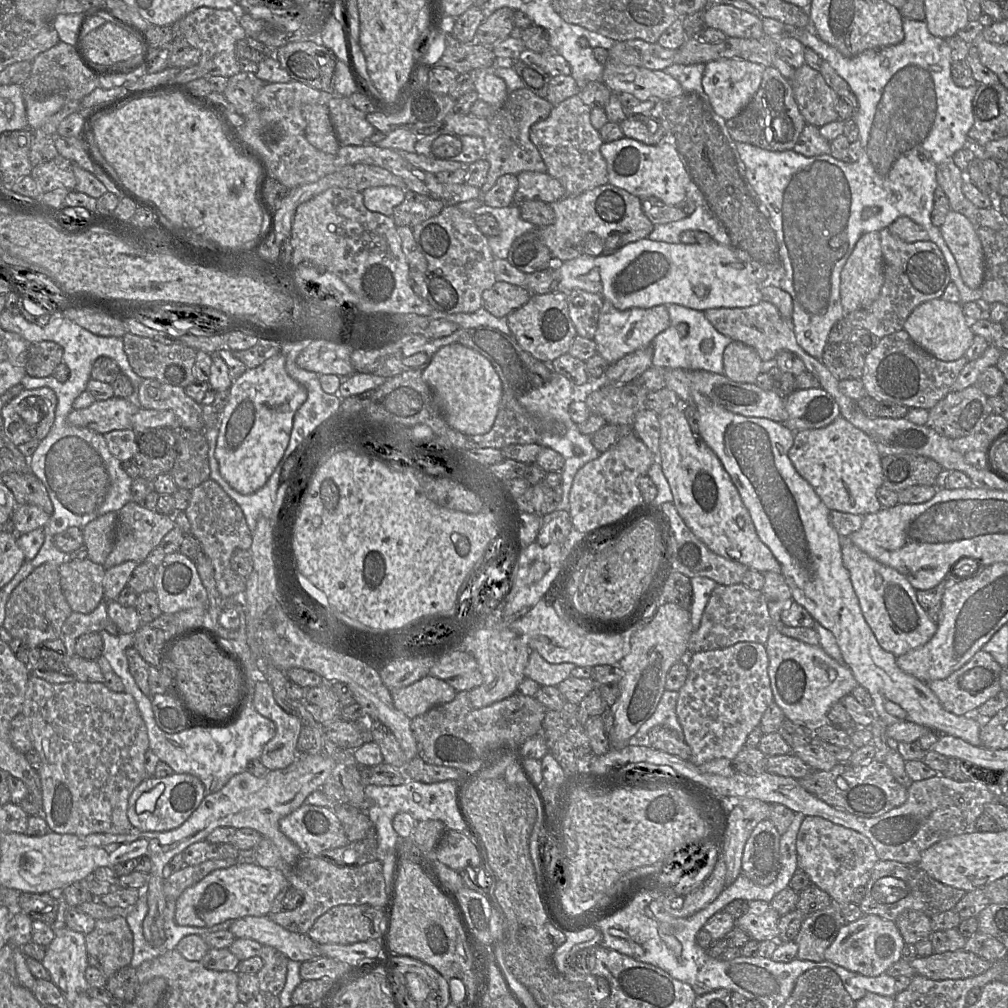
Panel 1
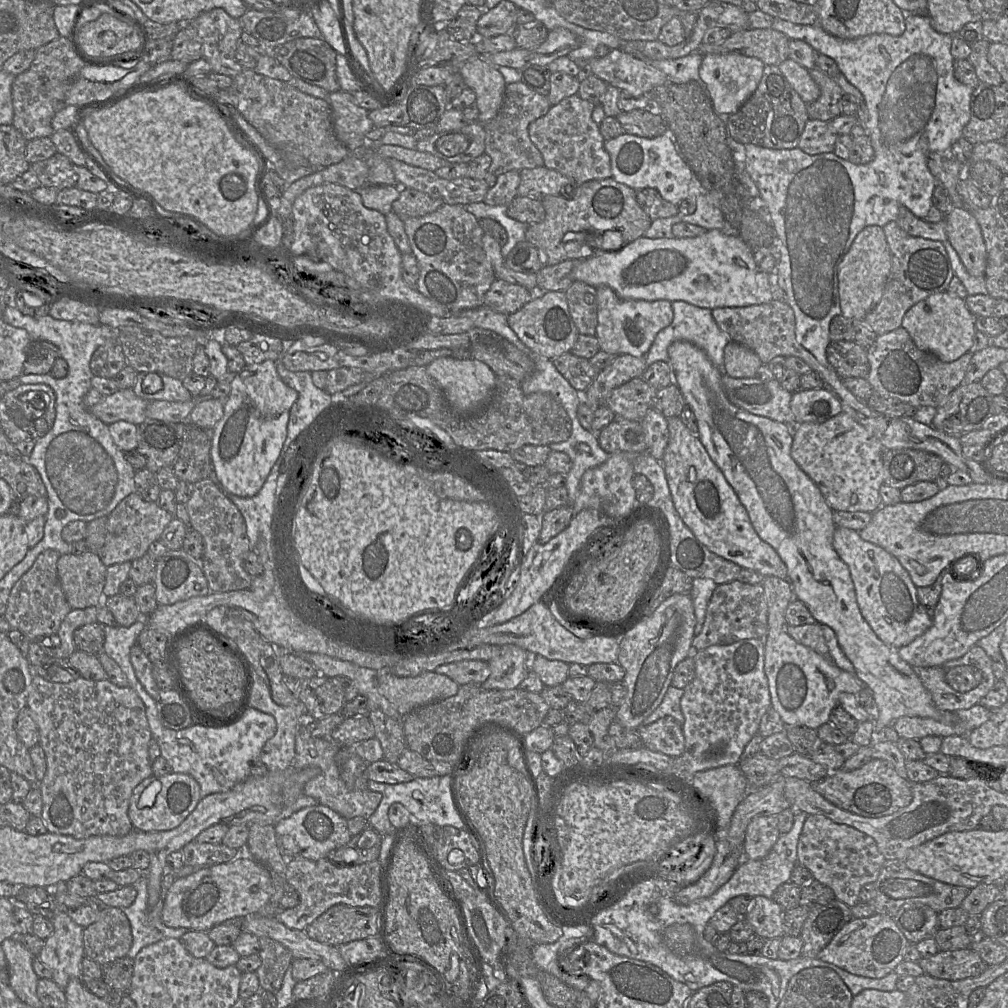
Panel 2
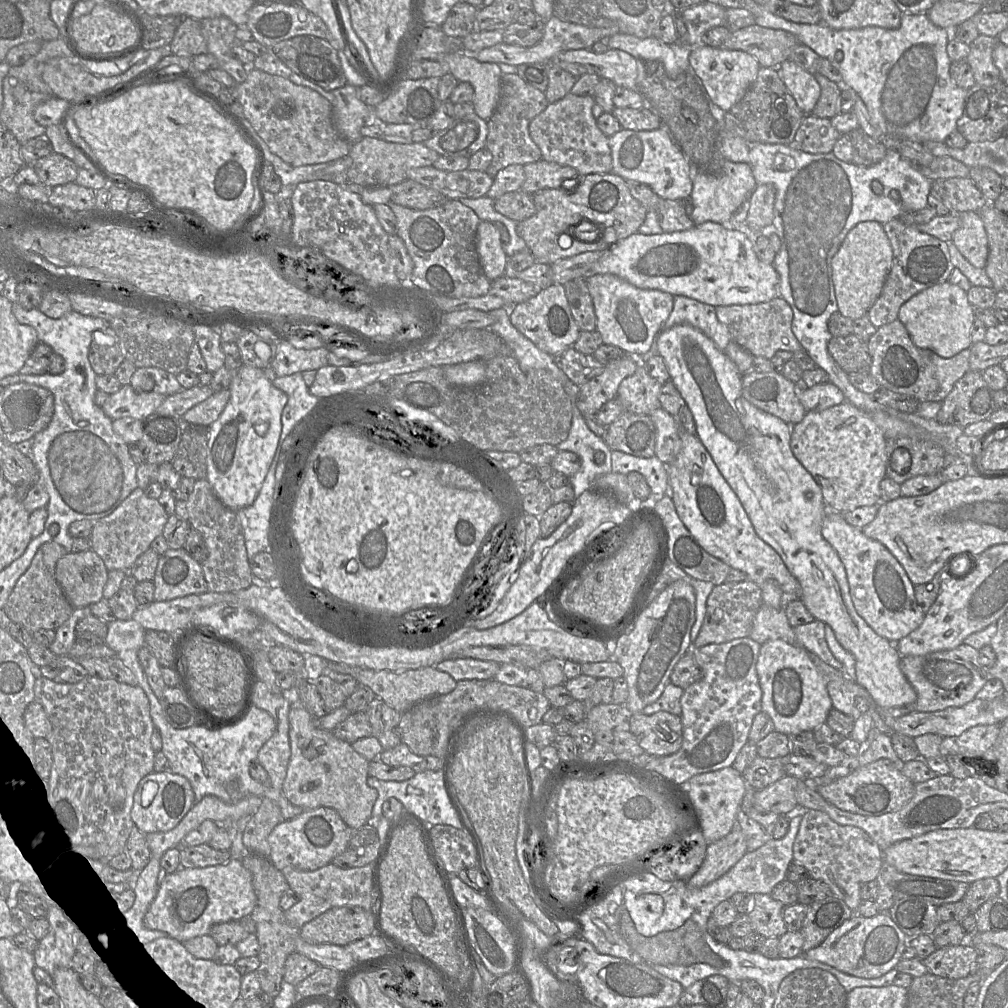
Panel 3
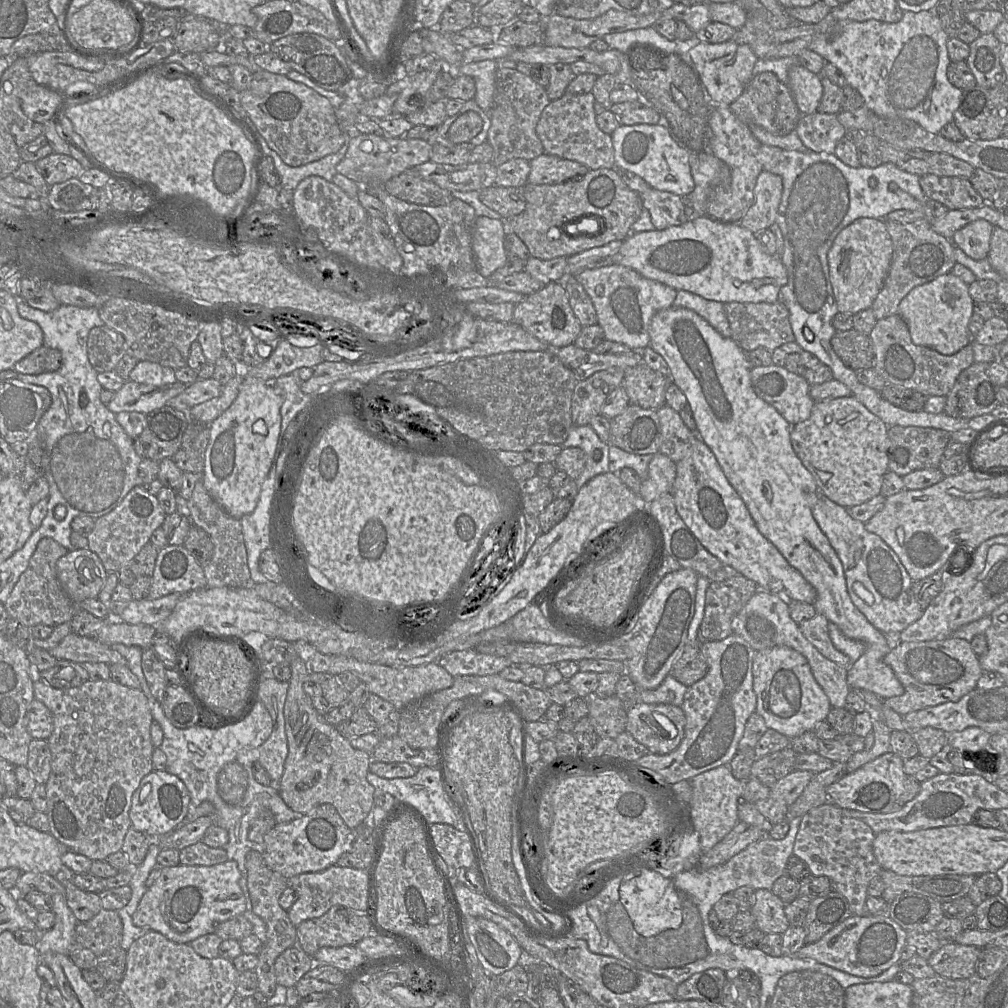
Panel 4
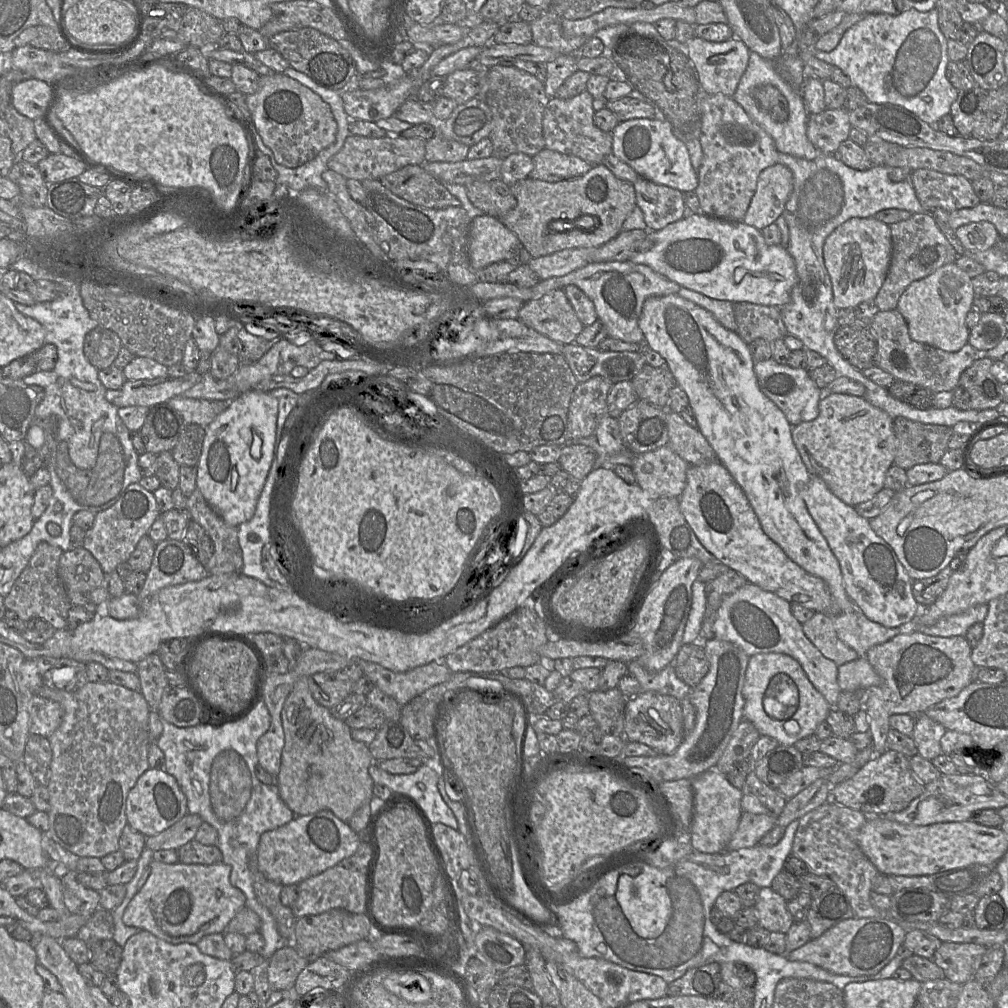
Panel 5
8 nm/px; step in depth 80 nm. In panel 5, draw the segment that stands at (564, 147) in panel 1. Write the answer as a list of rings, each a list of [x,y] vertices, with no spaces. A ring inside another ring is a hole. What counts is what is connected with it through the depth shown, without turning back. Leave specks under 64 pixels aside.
[[[587,91],[569,99],[550,98],[543,117],[543,134],[548,149],[576,156],[592,166],[602,164],[612,151],[612,134],[599,129],[594,122],[594,97]]]

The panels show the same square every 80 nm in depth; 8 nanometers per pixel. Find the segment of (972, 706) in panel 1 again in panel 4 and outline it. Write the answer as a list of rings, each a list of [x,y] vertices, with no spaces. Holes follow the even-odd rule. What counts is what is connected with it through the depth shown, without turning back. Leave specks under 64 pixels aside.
[[[950,637],[944,640],[924,642],[901,642],[884,657],[904,687],[904,693],[883,700],[894,712],[905,716],[924,708],[947,702],[957,702],[977,687],[983,673],[979,657],[968,641]]]

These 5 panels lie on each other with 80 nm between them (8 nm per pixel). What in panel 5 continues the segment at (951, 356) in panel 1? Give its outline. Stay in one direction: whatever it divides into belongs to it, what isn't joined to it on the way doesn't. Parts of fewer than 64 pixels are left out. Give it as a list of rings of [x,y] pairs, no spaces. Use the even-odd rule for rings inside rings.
[[[952,262],[912,282],[900,296],[896,309],[906,321],[912,340],[946,352],[957,352],[968,343],[970,329],[965,319],[973,298],[972,279]]]

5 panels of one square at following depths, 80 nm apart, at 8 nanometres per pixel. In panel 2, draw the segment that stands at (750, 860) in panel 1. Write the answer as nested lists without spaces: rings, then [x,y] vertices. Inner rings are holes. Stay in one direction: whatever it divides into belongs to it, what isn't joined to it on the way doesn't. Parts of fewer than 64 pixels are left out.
[[[775,815],[753,818],[746,829],[744,859],[764,858],[771,851],[779,837],[780,833]]]

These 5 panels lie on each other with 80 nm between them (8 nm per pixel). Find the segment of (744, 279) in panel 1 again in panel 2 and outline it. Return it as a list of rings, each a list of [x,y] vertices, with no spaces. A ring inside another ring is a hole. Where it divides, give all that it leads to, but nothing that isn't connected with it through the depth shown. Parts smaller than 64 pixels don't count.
[[[719,229],[707,230],[702,235],[696,237],[688,238],[657,238],[650,239],[647,237],[640,237],[634,242],[624,245],[616,251],[605,251],[600,253],[595,253],[593,256],[578,260],[573,269],[573,280],[578,280],[584,282],[597,288],[600,285],[606,285],[610,287],[618,297],[622,299],[632,299],[632,300],[668,300],[673,301],[685,301],[689,304],[708,309],[715,309],[721,307],[745,307],[750,305],[758,305],[763,303],[768,303],[776,297],[776,292],[780,288],[771,289],[769,276],[770,273],[762,272],[758,270],[757,265],[754,260],[754,251],[739,237],[734,235],[726,235]]]

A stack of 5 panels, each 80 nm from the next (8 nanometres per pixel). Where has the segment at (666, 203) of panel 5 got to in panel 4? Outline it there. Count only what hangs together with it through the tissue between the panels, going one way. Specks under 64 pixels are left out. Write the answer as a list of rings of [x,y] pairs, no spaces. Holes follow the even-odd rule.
[[[652,187],[640,196],[643,207],[649,211],[656,230],[679,226],[688,221],[681,196]]]

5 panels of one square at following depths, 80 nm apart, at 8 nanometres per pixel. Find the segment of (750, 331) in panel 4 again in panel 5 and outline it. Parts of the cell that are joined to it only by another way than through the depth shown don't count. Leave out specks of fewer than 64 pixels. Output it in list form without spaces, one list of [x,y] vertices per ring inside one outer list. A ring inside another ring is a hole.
[[[739,302],[734,304],[734,316],[736,333],[747,344],[758,338],[772,343],[789,334],[778,307]]]

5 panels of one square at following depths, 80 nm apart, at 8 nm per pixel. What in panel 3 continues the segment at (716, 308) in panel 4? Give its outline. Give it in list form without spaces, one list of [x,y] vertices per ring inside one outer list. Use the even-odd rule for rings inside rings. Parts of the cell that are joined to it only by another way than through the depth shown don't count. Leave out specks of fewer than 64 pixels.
[[[674,296],[673,310],[661,331],[675,325],[689,324],[702,331],[716,347],[724,351],[732,342],[727,326],[716,315],[716,308],[686,296]]]

